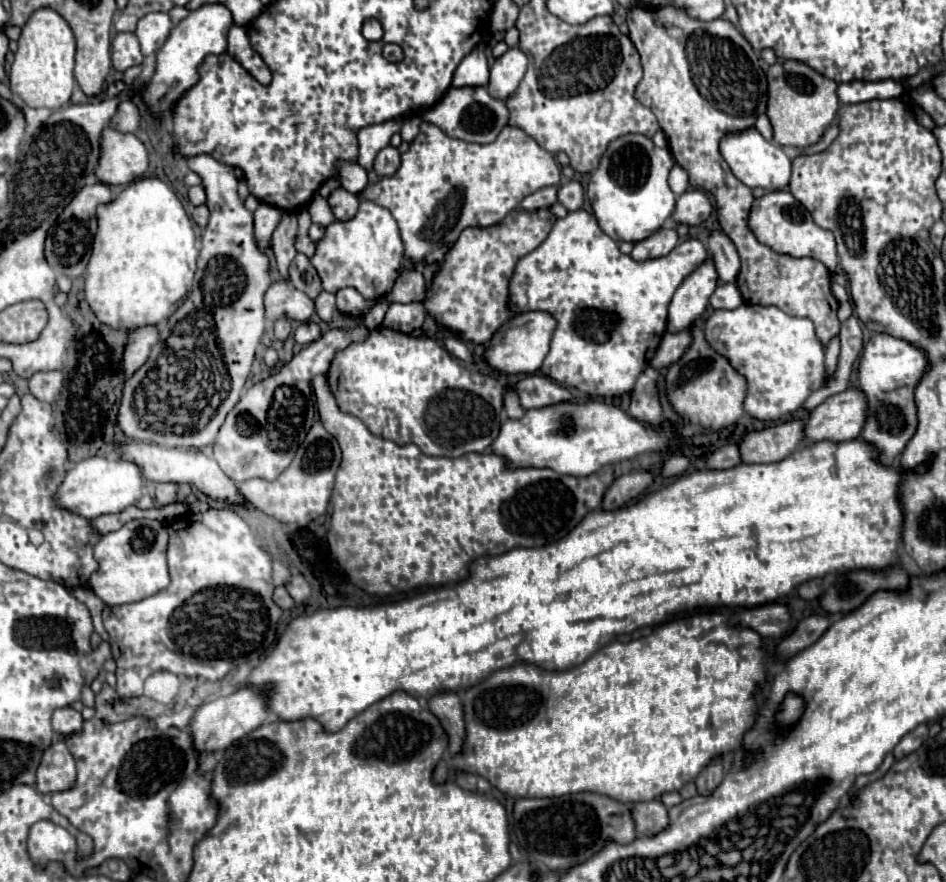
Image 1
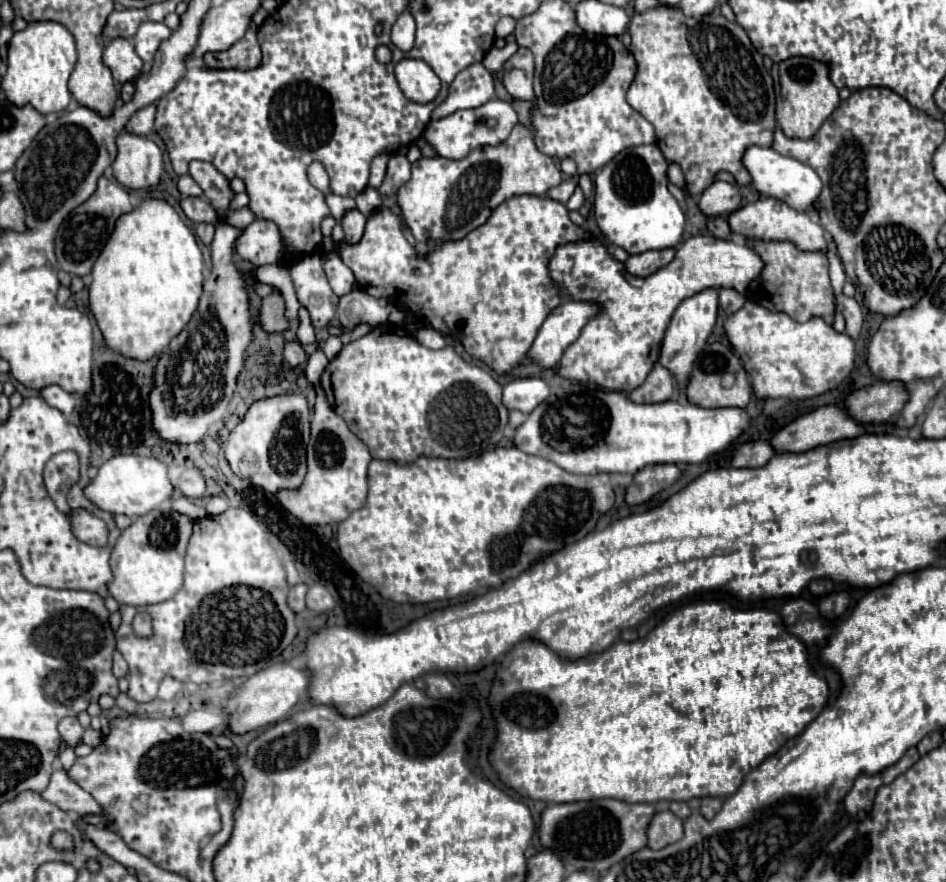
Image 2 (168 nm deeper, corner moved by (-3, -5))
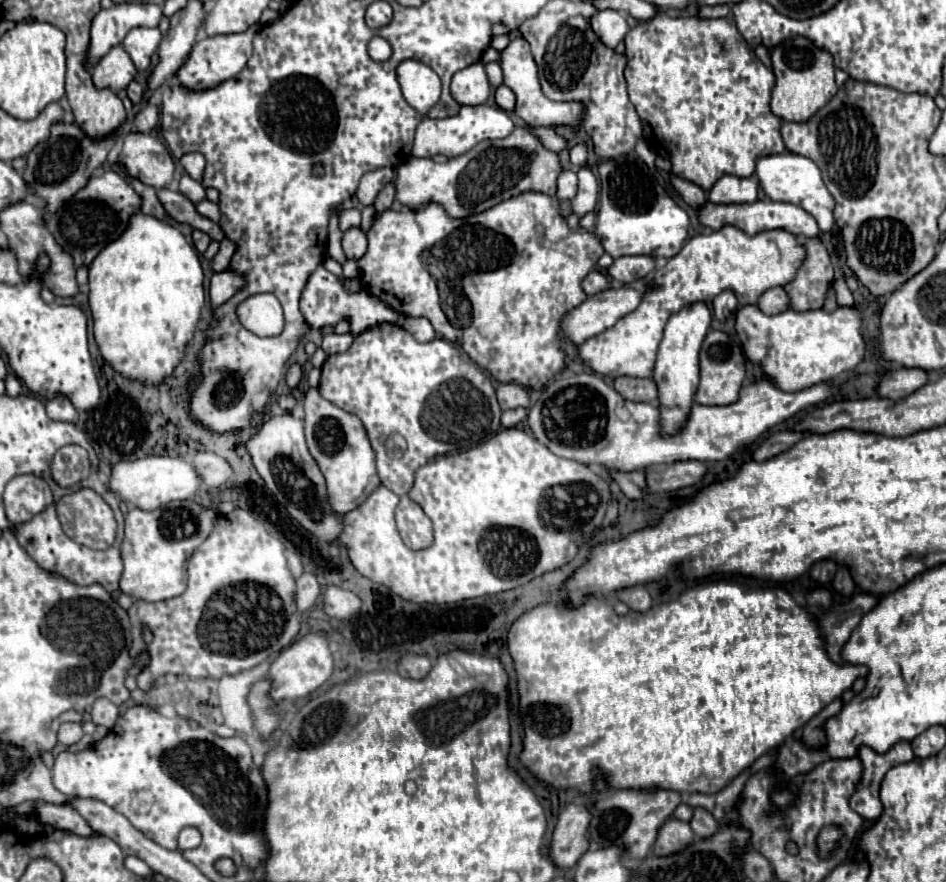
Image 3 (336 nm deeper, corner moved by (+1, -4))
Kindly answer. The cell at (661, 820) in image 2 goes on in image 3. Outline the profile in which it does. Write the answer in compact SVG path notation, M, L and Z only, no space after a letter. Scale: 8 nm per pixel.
M671 817L659 831L659 837L655 841L653 853L659 857L667 857L673 853L683 851L691 841L695 839L695 833L691 831L689 823L679 821L675 817Z

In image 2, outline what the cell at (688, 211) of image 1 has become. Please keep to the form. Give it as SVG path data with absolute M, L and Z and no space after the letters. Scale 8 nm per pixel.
M715 182L701 194L697 206L709 218L729 214L741 206L741 192L729 182Z

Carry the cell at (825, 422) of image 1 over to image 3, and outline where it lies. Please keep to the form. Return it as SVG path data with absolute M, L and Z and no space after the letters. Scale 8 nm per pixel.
M897 369L881 379L879 395L887 399L903 399L921 389L929 381L929 373L923 369Z

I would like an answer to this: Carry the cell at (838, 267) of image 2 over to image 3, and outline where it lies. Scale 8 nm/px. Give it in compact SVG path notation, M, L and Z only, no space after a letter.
M793 153L769 155L769 157L761 157L757 161L755 175L761 183L761 189L767 193L769 199L787 201L787 203L793 203L793 205L807 209L807 213L811 213L815 217L821 231L831 231L835 201L833 201L831 193L827 191L823 177L821 177L821 171L815 165L815 161L811 161L809 157L803 157L803 155L793 155Z

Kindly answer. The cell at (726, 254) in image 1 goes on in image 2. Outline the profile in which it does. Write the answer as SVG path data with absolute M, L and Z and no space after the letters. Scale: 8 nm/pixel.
M721 216L709 218L707 228L709 228L709 232L711 232L715 238L731 238L731 228L729 228L727 220L723 220Z

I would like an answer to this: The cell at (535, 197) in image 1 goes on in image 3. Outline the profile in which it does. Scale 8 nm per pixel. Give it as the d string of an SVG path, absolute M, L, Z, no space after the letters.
M563 171L559 175L559 181L557 181L557 197L563 201L563 199L573 199L577 195L577 173L575 171Z

